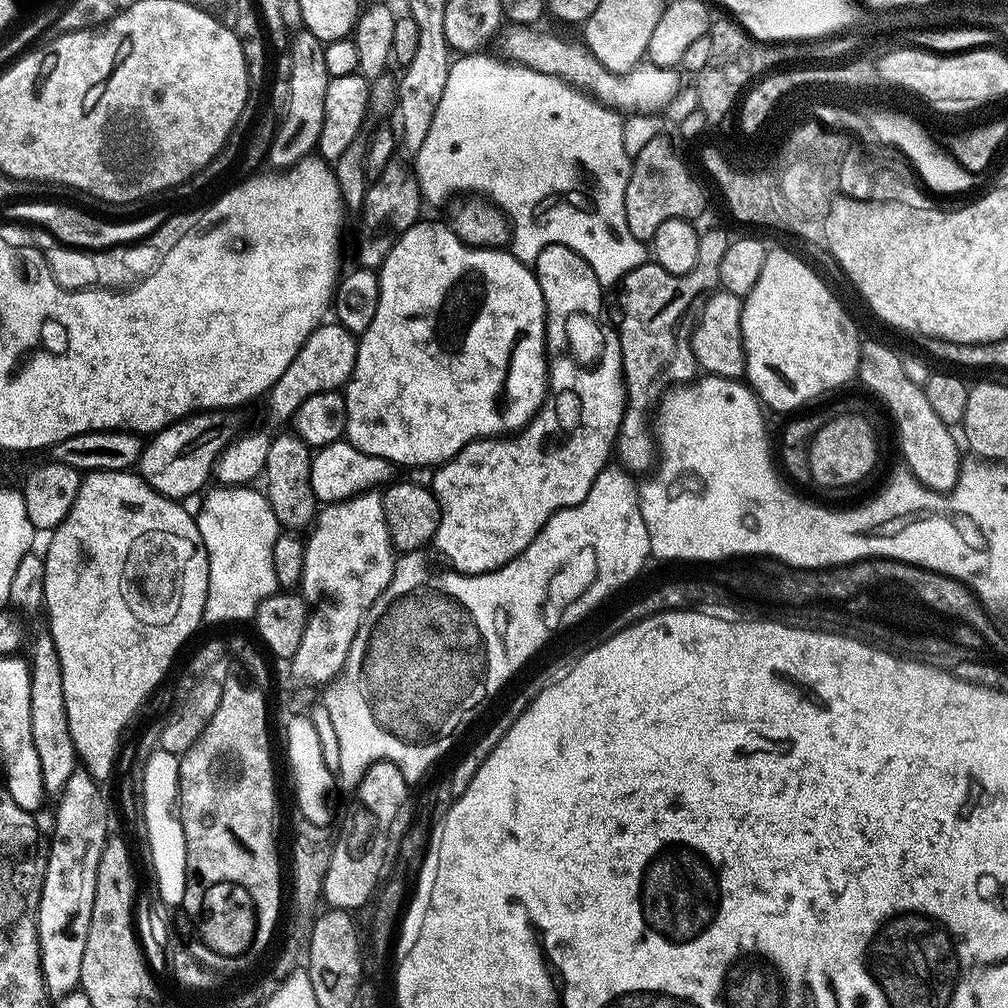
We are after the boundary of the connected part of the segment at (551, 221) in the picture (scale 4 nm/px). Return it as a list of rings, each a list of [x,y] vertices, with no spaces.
[[[464,54],[452,61],[446,78],[446,90],[442,90],[442,102],[438,102],[438,110],[434,110],[434,122],[430,122],[426,142],[422,142],[420,149],[414,153],[414,160],[416,160],[414,171],[421,197],[427,203],[429,200],[432,204],[443,205],[445,201],[457,194],[483,194],[507,216],[508,223],[511,225],[510,251],[523,264],[535,265],[538,254],[542,254],[546,246],[561,244],[574,250],[587,262],[590,270],[594,270],[596,281],[601,286],[619,285],[624,276],[630,274],[630,270],[642,266],[650,256],[645,241],[634,238],[634,234],[630,234],[630,226],[626,226],[626,190],[621,185],[630,178],[633,157],[630,152],[628,156],[628,144],[624,141],[624,124],[620,121],[623,120],[621,113],[605,108],[599,101],[565,84],[556,76],[542,74],[534,71],[533,68],[524,68],[520,64],[503,62],[498,58],[491,60],[488,56],[480,55],[482,54]]]

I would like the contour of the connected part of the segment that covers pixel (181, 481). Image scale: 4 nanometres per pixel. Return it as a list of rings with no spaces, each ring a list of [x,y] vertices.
[[[201,410],[193,415],[177,420],[169,428],[155,433],[152,440],[143,445],[139,475],[147,484],[163,496],[180,502],[184,496],[201,491],[208,476],[213,475],[214,465],[228,444],[237,439],[240,420],[232,410]]]

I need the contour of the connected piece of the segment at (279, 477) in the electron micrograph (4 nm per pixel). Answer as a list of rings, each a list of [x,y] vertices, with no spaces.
[[[295,434],[288,436],[273,435],[269,442],[269,454],[266,455],[262,473],[263,487],[274,514],[277,516],[279,527],[284,530],[307,529],[316,519],[318,501],[314,490],[310,486],[310,466],[313,453],[307,444],[297,438]]]

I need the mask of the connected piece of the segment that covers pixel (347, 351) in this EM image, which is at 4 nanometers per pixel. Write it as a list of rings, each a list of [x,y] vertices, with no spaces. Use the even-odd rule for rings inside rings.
[[[324,322],[312,332],[310,338],[295,355],[294,361],[286,368],[282,377],[268,393],[270,399],[271,418],[276,422],[287,423],[298,406],[322,392],[339,391],[347,383],[357,361],[357,335],[346,330],[341,324]]]

